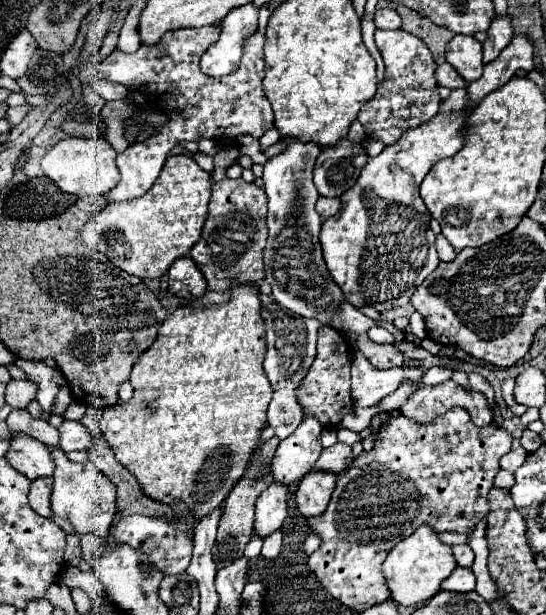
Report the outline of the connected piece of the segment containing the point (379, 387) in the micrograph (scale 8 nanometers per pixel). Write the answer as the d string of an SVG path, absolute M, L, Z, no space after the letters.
M357 351L351 363L351 397L355 407L373 407L383 397L395 393L403 383L417 385L425 375L423 367L396 367L388 370L375 369L367 357Z

